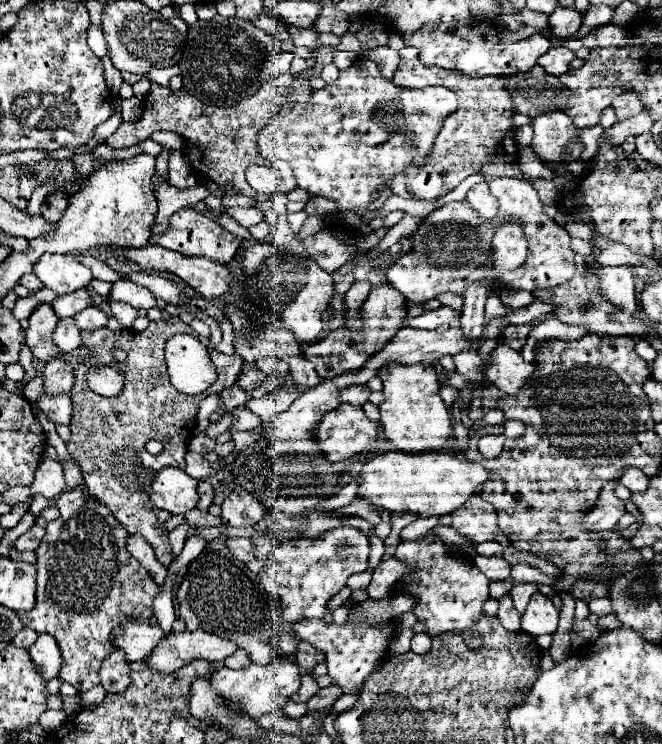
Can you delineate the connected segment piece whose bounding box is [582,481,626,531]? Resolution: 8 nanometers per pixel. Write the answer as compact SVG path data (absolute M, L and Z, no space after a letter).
M614 481L606 483L598 495L596 505L584 513L582 525L588 531L604 531L604 529L614 529L620 517L626 513L624 501L620 501L614 495Z

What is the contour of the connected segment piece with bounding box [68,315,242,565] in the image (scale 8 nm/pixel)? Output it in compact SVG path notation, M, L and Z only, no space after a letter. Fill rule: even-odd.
M170 317L168 321L158 319L152 321L146 331L118 331L112 333L110 329L102 327L96 331L82 331L82 343L92 347L92 357L82 363L74 375L74 387L70 391L72 397L72 437L68 441L70 455L80 463L84 481L88 485L88 491L102 499L114 511L116 519L126 527L130 535L144 537L150 547L156 553L156 559L162 565L168 565L172 561L172 547L168 543L168 531L162 531L164 523L172 519L170 513L158 511L150 507L150 499L146 495L146 487L150 487L150 479L156 471L162 467L182 467L184 469L184 455L188 441L194 435L196 429L196 413L200 401L210 393L220 393L222 389L232 387L242 369L242 357L238 353L224 355L216 351L206 337L200 337L190 325L182 323L180 317ZM176 333L188 333L194 335L206 345L210 359L218 371L218 379L198 395L182 395L180 391L174 391L168 375L166 375L166 361L164 361L164 345L166 341ZM120 347L126 351L124 363L114 363L110 357L110 349ZM92 367L116 367L120 373L124 373L126 383L124 391L116 397L102 397L96 395L88 387L88 371ZM150 439L158 439L164 445L164 451L160 455L150 455L146 451L146 443Z

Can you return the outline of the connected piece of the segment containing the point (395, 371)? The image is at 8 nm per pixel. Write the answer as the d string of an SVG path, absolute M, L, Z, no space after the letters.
M388 363L386 367L376 371L376 377L382 379L382 395L384 401L380 403L380 423L384 429L384 435L396 445L398 451L406 453L422 453L422 451L442 451L446 447L446 439L452 435L452 421L450 421L450 409L444 405L440 397L440 383L436 369L432 365L400 365L400 363Z

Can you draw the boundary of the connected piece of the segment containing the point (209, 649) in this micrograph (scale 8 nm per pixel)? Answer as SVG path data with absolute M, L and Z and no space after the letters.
M196 629L196 631L182 631L182 633L172 633L164 637L144 661L160 673L172 673L194 659L222 663L236 649L238 647L234 643L214 633Z

